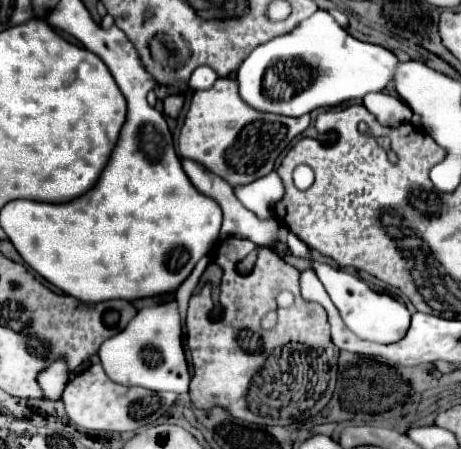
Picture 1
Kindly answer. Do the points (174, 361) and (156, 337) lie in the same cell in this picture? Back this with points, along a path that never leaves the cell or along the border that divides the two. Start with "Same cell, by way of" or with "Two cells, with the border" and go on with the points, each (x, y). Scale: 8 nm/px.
Same cell, by way of (169, 348)

